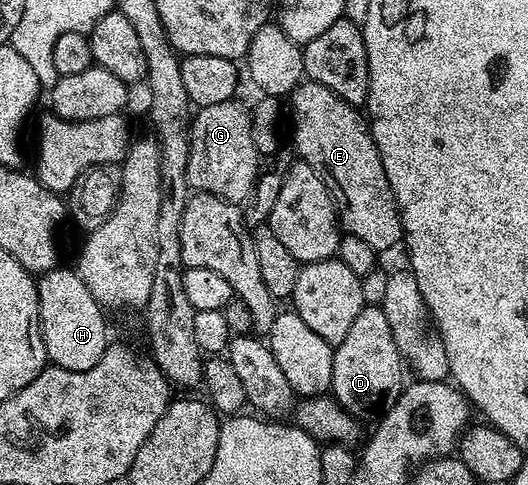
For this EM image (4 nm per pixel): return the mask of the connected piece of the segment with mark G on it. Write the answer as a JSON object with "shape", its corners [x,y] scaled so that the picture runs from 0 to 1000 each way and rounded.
{"shape":[[[453,202],[390,216],[362,239],[352,365],[366,396],[411,402],[449,423],[460,421],[496,342],[496,322],[481,299],[477,231]]]}

